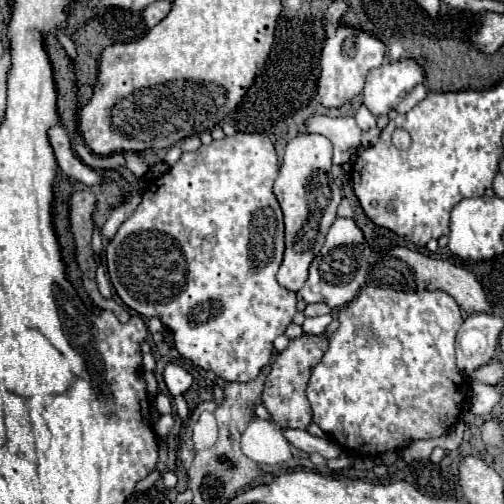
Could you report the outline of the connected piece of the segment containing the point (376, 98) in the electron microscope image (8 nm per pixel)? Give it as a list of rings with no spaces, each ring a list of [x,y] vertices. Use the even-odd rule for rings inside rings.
[[[402,58],[398,62],[382,64],[370,70],[366,78],[366,86],[362,90],[364,106],[374,114],[382,116],[394,110],[408,92],[426,80],[426,72],[422,64],[414,58]]]

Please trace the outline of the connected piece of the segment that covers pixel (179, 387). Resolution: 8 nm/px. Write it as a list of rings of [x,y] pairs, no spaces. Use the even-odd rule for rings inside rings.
[[[168,364],[164,368],[164,382],[166,382],[170,394],[178,396],[178,394],[184,394],[192,386],[192,376],[182,366]]]

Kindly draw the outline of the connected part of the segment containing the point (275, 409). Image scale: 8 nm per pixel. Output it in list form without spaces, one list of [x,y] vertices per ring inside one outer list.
[[[302,334],[300,338],[290,340],[288,348],[284,352],[280,352],[280,356],[276,358],[276,362],[272,366],[272,372],[266,378],[266,388],[264,388],[262,400],[264,400],[266,410],[272,414],[274,422],[280,428],[306,430],[308,424],[312,422],[312,410],[310,410],[310,404],[308,404],[308,398],[306,398],[304,390],[306,390],[306,384],[308,384],[312,368],[320,362],[320,358],[326,352],[326,348],[328,348],[326,338]]]

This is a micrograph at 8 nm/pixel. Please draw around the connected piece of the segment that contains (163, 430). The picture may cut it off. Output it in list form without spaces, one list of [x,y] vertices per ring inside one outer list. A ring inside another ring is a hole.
[[[166,414],[166,416],[162,416],[160,420],[158,420],[158,424],[154,426],[154,430],[156,430],[156,434],[158,436],[168,436],[170,434],[170,430],[172,430],[172,426],[174,426],[174,418],[172,418],[172,414]]]

